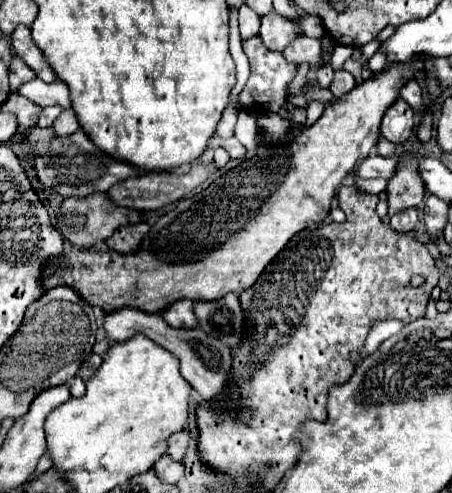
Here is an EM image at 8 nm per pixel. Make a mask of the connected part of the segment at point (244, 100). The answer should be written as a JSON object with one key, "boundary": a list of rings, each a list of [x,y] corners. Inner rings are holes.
{"boundary":[[[251,37],[243,41],[243,51],[249,57],[251,63],[251,77],[245,85],[245,89],[239,93],[239,103],[249,113],[277,113],[279,107],[287,101],[287,83],[295,77],[295,65],[287,63],[281,53],[269,51],[259,37]]]}

